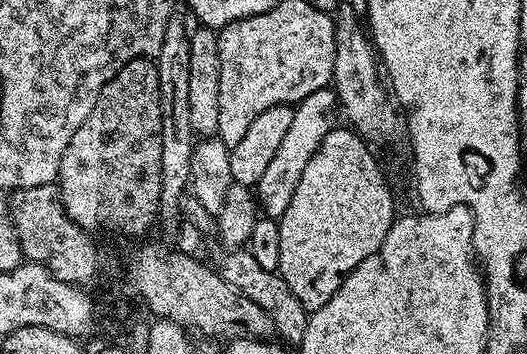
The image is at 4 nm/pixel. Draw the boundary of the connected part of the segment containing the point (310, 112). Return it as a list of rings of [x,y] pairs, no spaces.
[[[313,91],[304,101],[294,106],[293,123],[289,123],[289,132],[281,139],[281,147],[277,147],[277,155],[269,159],[269,167],[265,167],[265,175],[261,175],[257,186],[257,205],[262,216],[278,219],[285,215],[285,207],[293,200],[293,191],[297,191],[297,183],[301,180],[301,171],[305,171],[305,163],[321,147],[321,139],[325,132],[323,125],[324,91]]]

